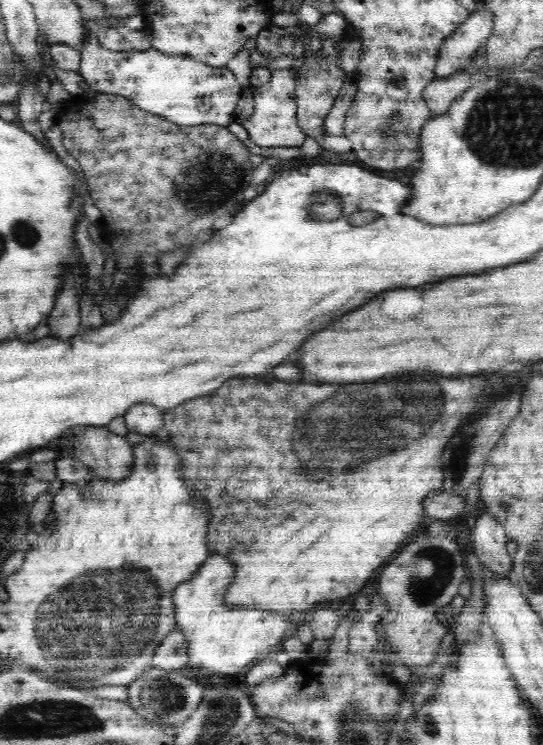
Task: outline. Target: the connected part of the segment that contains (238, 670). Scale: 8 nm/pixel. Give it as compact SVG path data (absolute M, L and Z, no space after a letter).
M210 555L200 565L196 574L175 587L172 600L175 608L176 627L184 633L188 647L188 670L196 674L223 674L240 679L248 667L260 658L275 653L287 636L294 630L292 620L284 620L272 612L229 608L224 595L235 575L235 567L228 557Z

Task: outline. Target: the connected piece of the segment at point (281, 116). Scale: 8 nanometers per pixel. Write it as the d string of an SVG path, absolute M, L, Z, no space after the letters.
M292 68L274 70L272 78L262 86L253 87L254 112L242 125L248 131L250 140L259 147L298 147L300 148L307 137L297 123L296 78L299 72Z

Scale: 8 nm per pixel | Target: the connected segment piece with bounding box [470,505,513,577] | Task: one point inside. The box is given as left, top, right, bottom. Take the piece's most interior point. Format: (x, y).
(488, 537)

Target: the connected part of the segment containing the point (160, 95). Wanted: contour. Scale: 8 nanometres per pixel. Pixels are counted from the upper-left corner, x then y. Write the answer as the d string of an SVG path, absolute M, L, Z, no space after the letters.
M85 20L89 34L87 42L80 48L81 65L79 74L90 86L92 91L98 93L112 93L125 96L130 99L138 108L164 117L170 122L182 126L196 126L197 124L219 124L227 127L236 121L236 104L242 98L242 85L238 83L236 76L227 68L210 66L206 63L197 61L188 55L168 55L156 49L145 51L124 51L114 52L100 45L97 32L91 30L92 23Z

